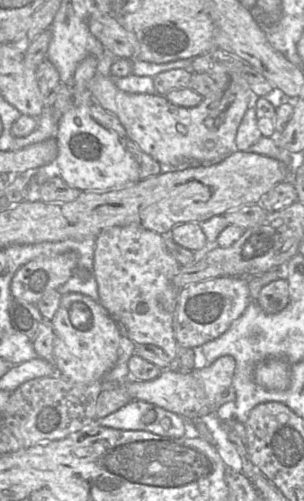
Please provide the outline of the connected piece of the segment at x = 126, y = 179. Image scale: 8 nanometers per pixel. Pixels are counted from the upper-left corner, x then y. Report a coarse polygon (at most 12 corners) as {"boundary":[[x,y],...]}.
{"boundary":[[86,57],[57,123],[56,164],[72,188],[119,190],[140,169],[114,131],[91,116]]}

